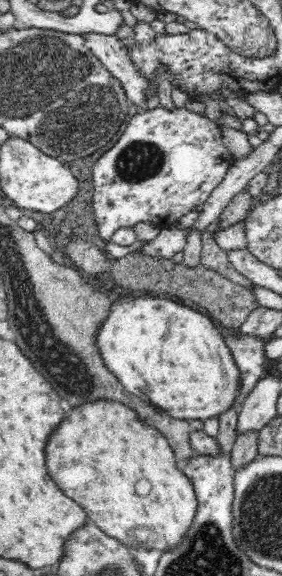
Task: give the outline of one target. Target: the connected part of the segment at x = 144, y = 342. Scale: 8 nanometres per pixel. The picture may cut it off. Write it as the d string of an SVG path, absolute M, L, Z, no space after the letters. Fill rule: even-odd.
M121 291L113 298L113 306L96 334L96 341L104 365L131 394L149 401L174 420L205 422L209 418L218 419L234 405L241 388L241 371L214 321L187 306L176 304L172 298L152 298Z

